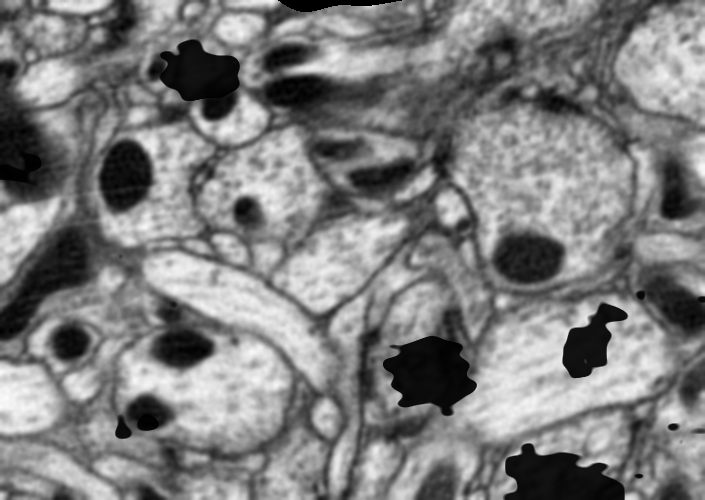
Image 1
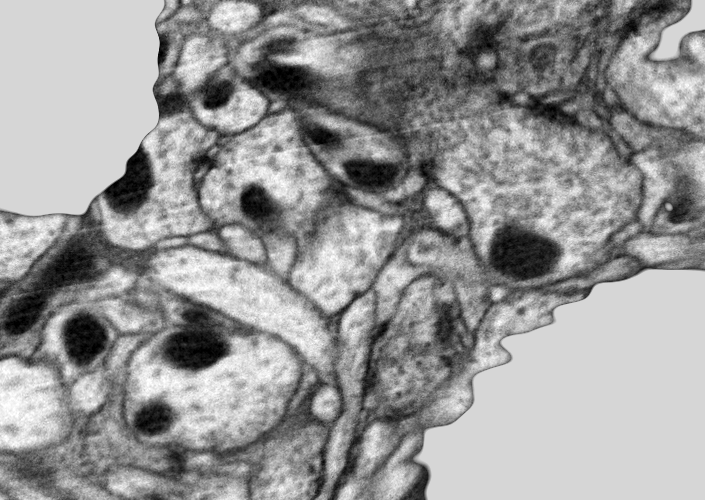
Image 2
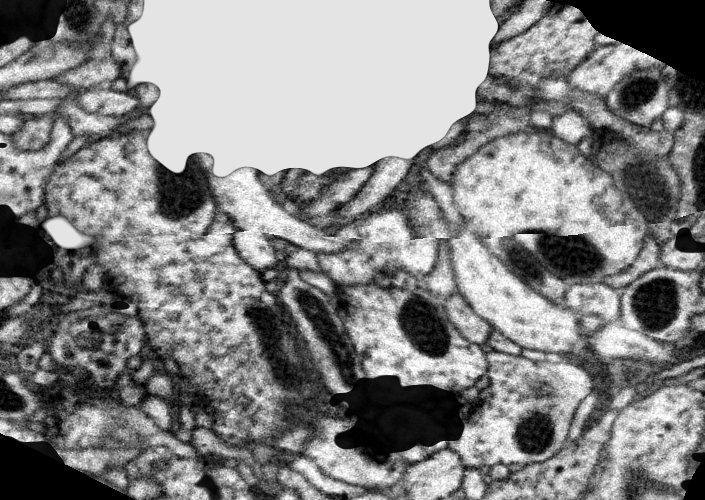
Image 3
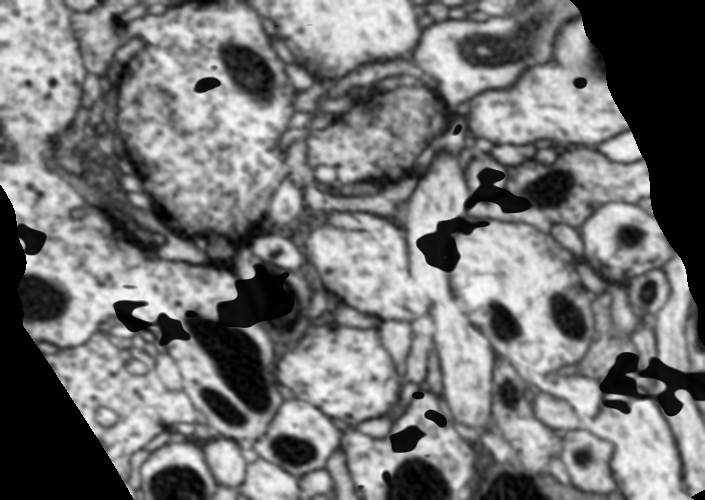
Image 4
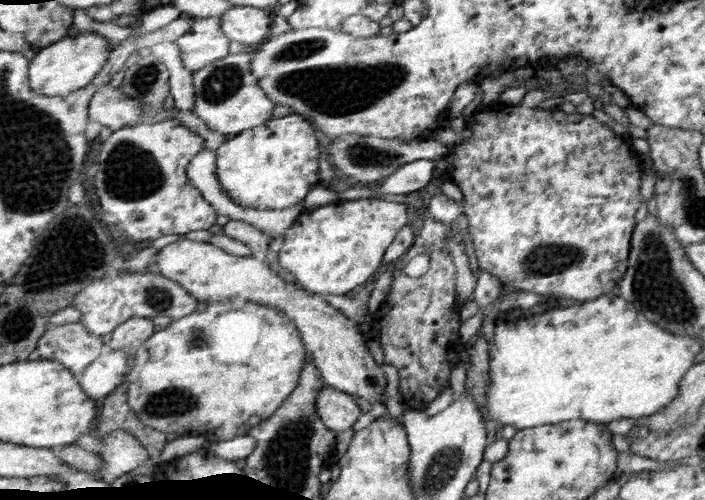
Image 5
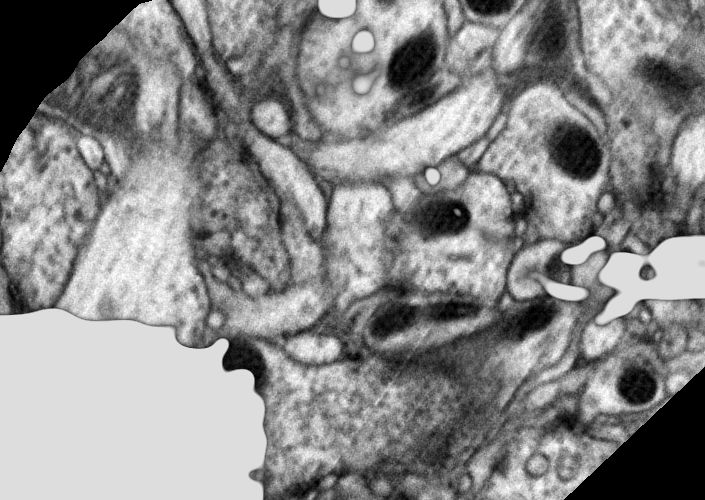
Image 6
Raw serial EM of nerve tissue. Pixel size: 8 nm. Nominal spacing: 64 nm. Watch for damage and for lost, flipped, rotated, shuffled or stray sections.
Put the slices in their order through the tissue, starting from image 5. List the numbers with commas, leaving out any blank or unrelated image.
5, 4, 1, 2, 6, 3

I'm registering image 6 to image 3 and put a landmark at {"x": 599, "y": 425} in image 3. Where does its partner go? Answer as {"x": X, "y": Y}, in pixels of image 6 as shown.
{"x": 594, "y": 87}

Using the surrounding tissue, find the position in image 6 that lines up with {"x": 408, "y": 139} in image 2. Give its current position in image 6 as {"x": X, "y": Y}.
{"x": 388, "y": 371}

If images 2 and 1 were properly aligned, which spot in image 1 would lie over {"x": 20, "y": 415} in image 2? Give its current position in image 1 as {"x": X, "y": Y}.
{"x": 9, "y": 405}

